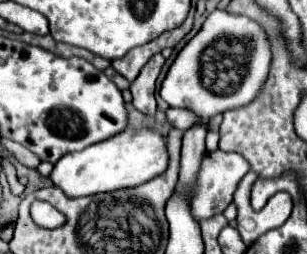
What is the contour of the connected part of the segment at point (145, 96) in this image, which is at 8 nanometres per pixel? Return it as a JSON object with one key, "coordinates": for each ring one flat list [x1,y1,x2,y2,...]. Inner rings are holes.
{"coordinates":[[155,53,145,67,141,69,139,77,131,83,129,91,133,95,133,105,137,111,145,113,145,115,155,115,155,81,161,73,165,59,161,53]]}

